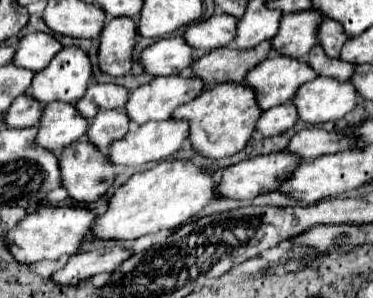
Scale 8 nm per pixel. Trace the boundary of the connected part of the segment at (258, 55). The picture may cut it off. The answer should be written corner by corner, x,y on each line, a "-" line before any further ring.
270,42
258,44
254,50
234,50
234,48
216,48
208,54
196,58
194,74
204,80
206,86
214,82
244,82
246,74
266,60
272,52

